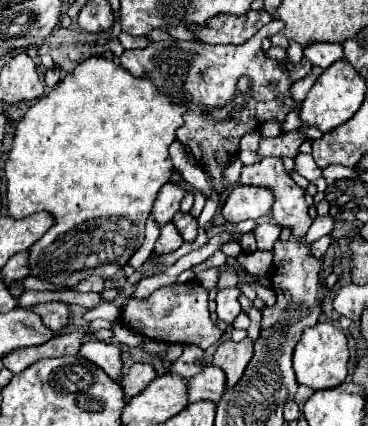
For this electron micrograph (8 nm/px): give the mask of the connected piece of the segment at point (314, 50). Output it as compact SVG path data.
M331 43L309 45L307 49L303 49L303 53L311 61L313 67L321 67L321 69L327 69L329 65L333 65L339 59L345 59L343 47L341 45L331 45Z

